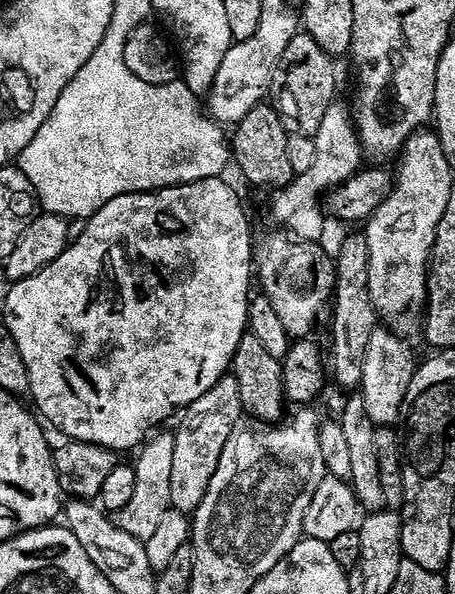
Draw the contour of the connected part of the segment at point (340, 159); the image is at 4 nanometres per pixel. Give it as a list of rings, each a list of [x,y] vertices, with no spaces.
[[[333,103],[321,118],[321,127],[313,135],[315,150],[313,151],[313,164],[306,171],[296,173],[289,184],[274,194],[271,201],[271,213],[279,225],[288,225],[290,232],[299,239],[319,239],[323,233],[323,217],[325,209],[319,206],[319,193],[326,194],[345,183],[361,168],[359,160],[365,157],[363,147],[359,143],[359,133],[355,130],[353,113],[340,103]]]

